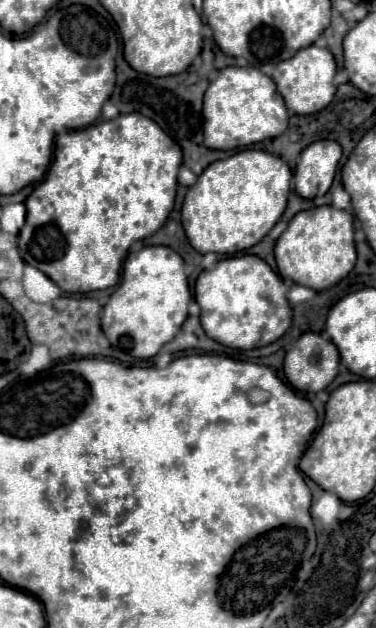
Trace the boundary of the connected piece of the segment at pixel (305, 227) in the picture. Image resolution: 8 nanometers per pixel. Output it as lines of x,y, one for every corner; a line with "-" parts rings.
333,205
299,211
289,221
289,227
283,231
283,235
277,239
275,259
281,277
303,287
323,291
339,283
343,277
349,275
357,259
353,241
353,215

